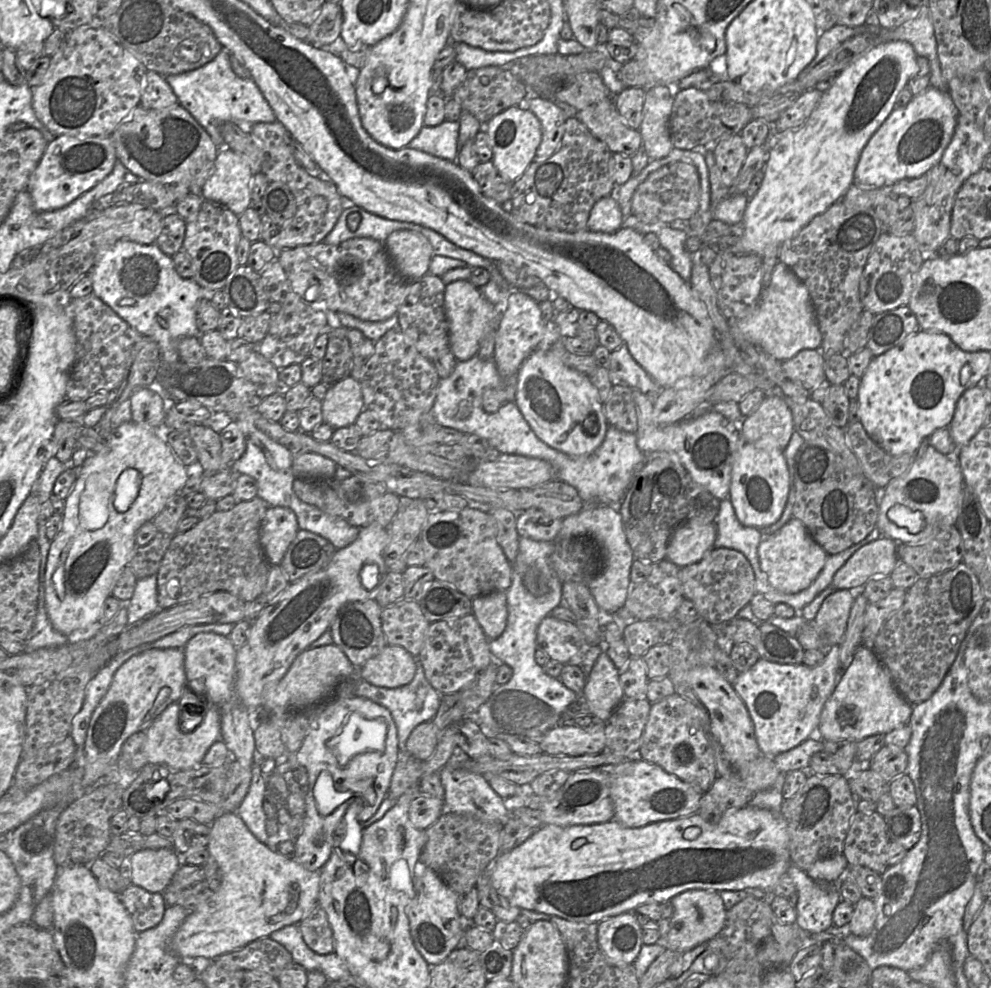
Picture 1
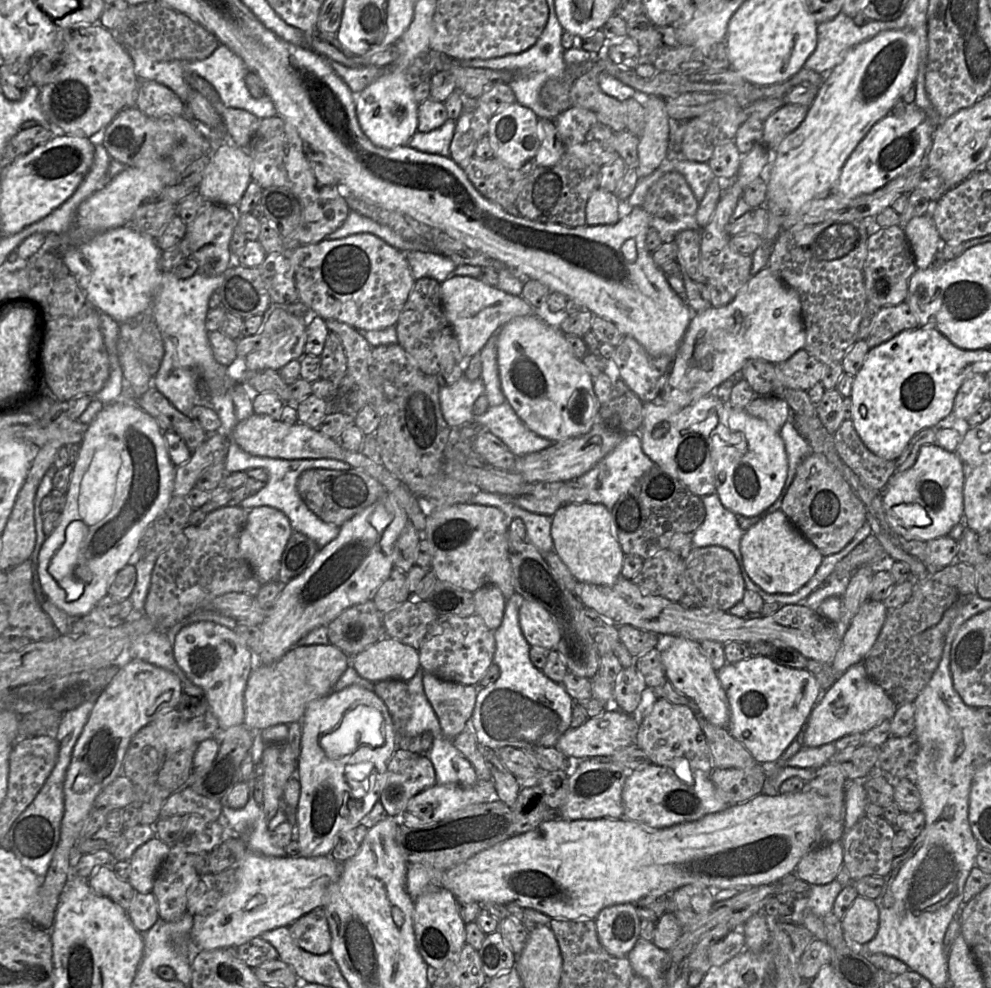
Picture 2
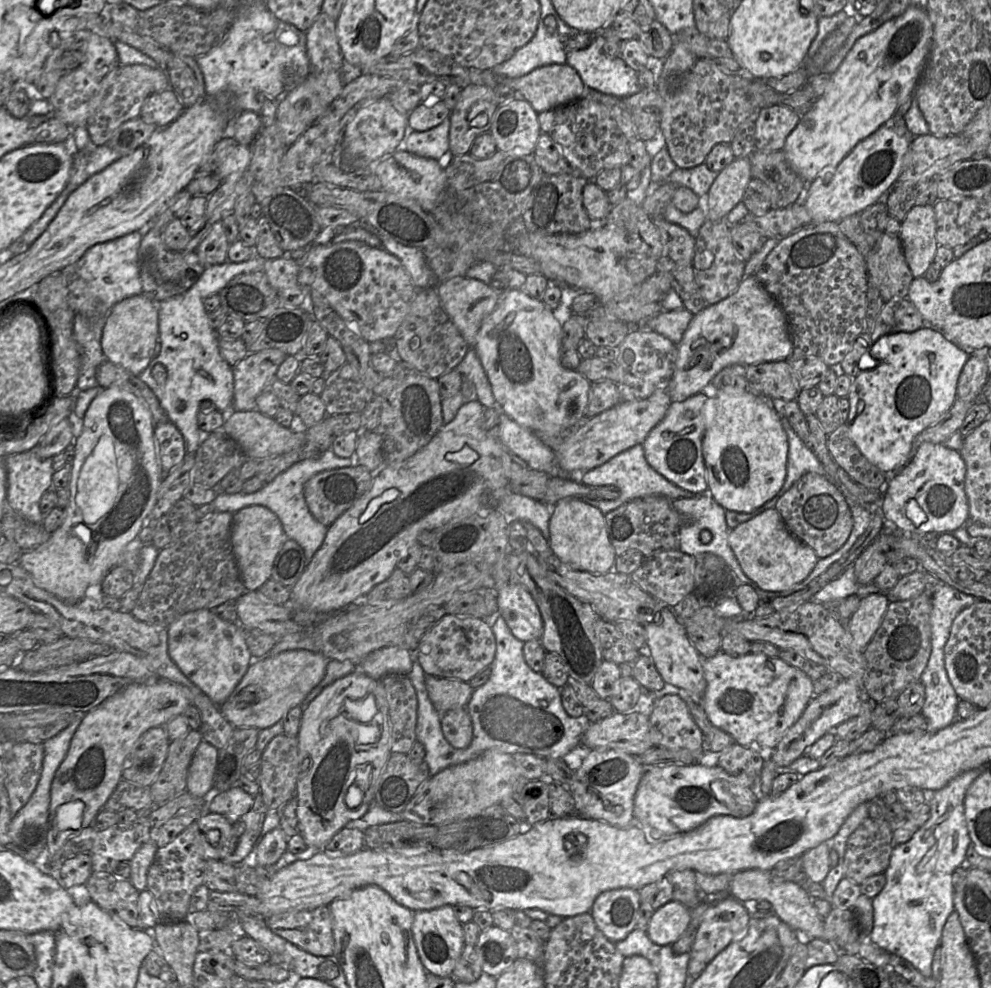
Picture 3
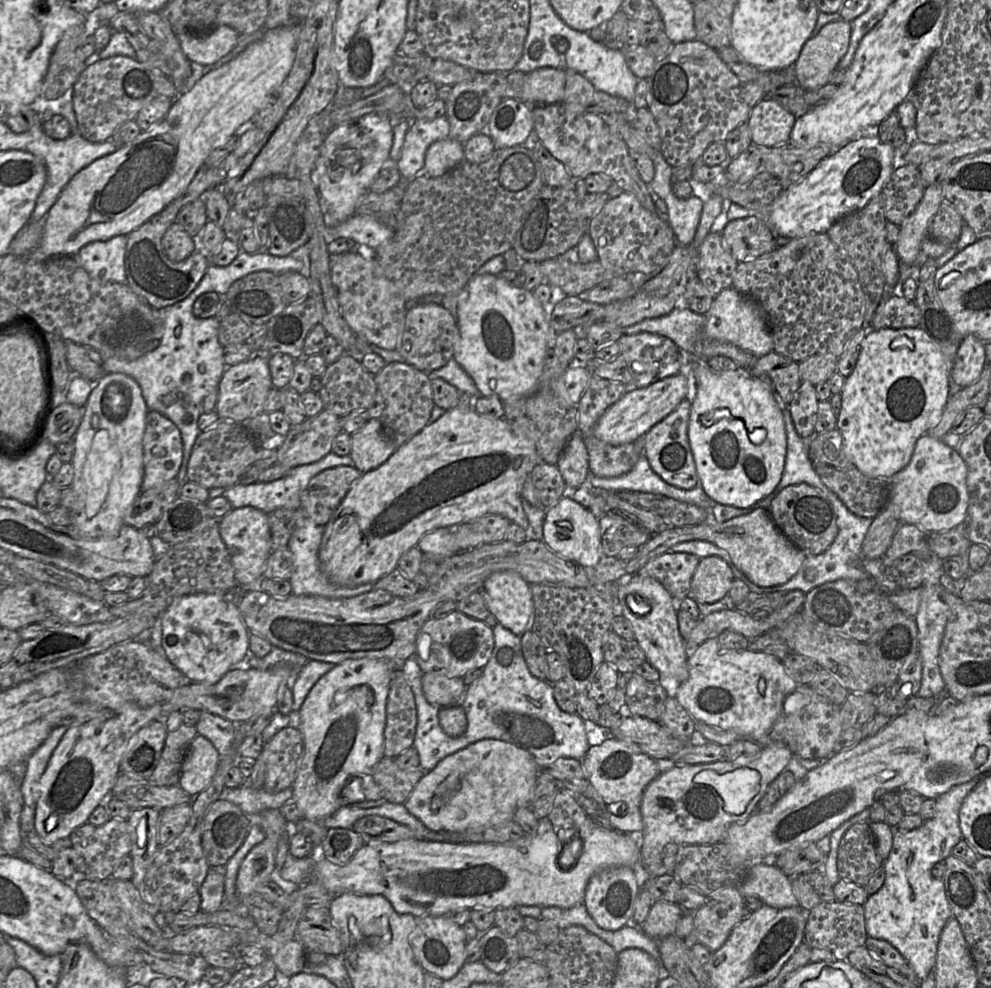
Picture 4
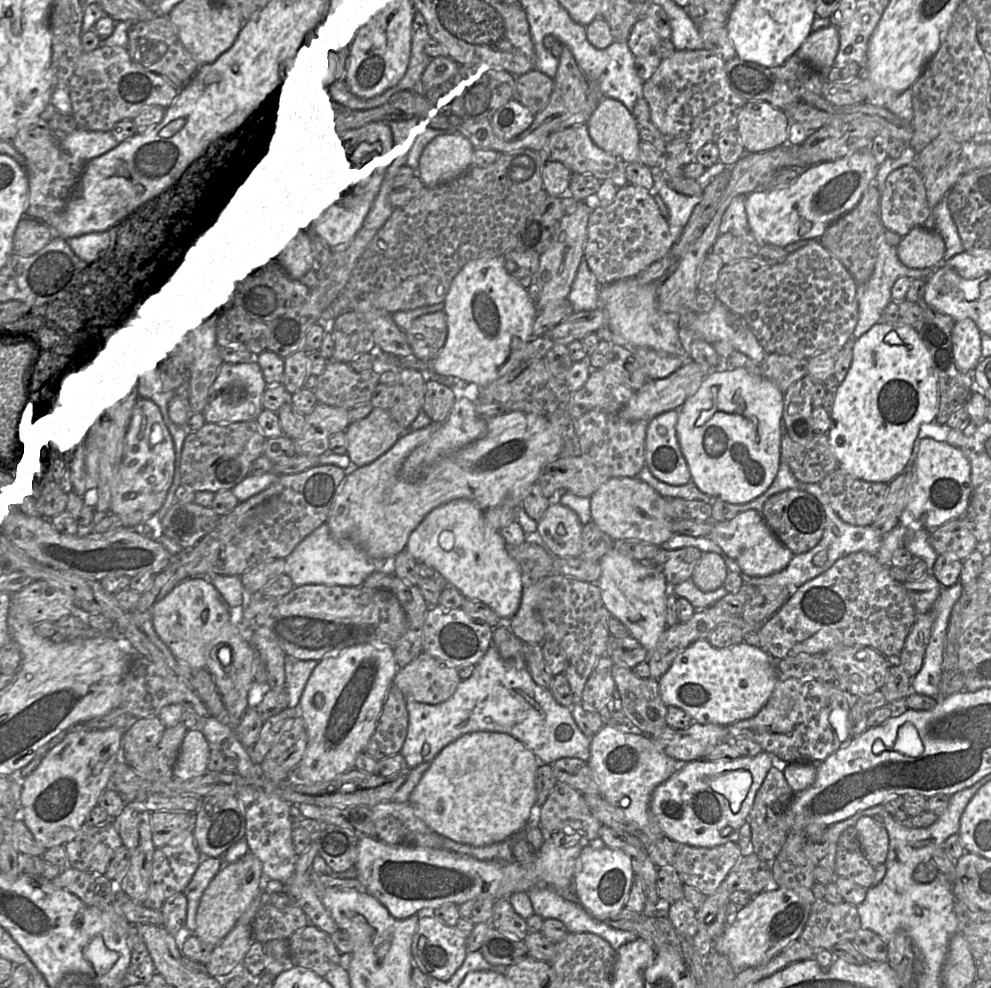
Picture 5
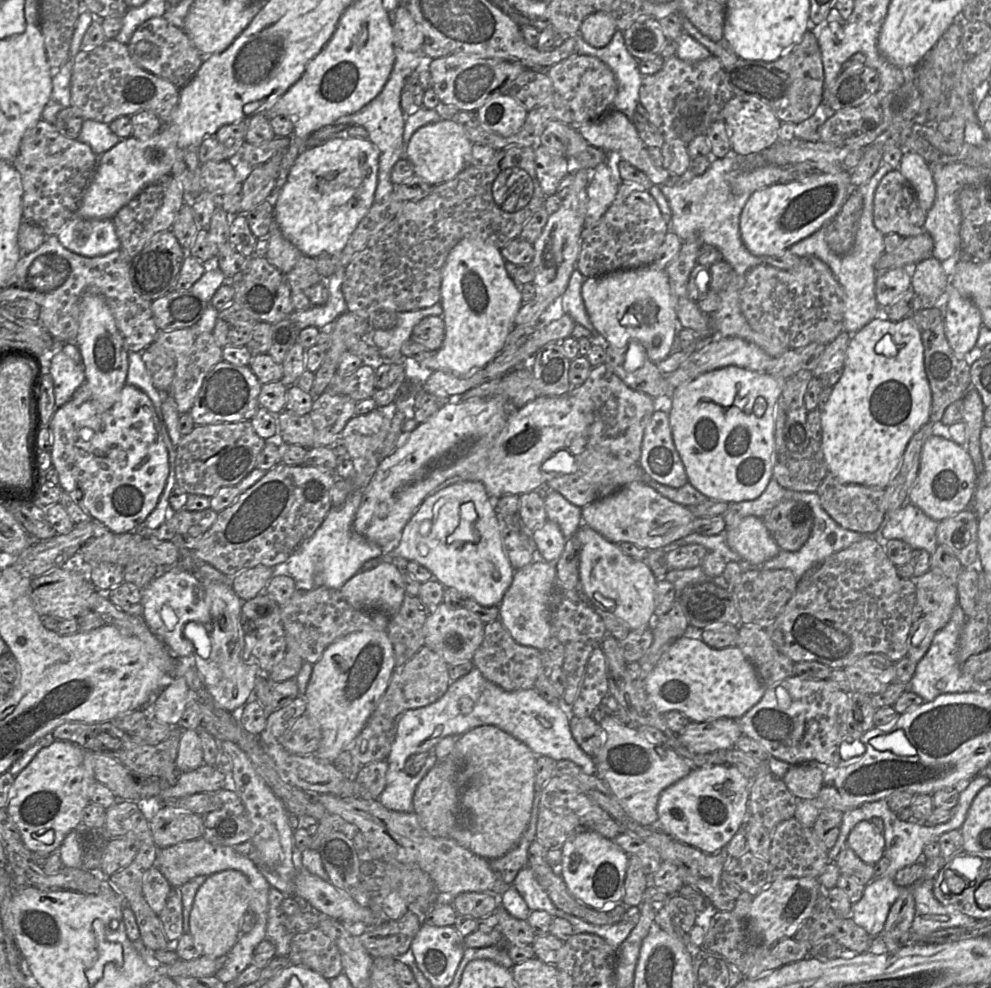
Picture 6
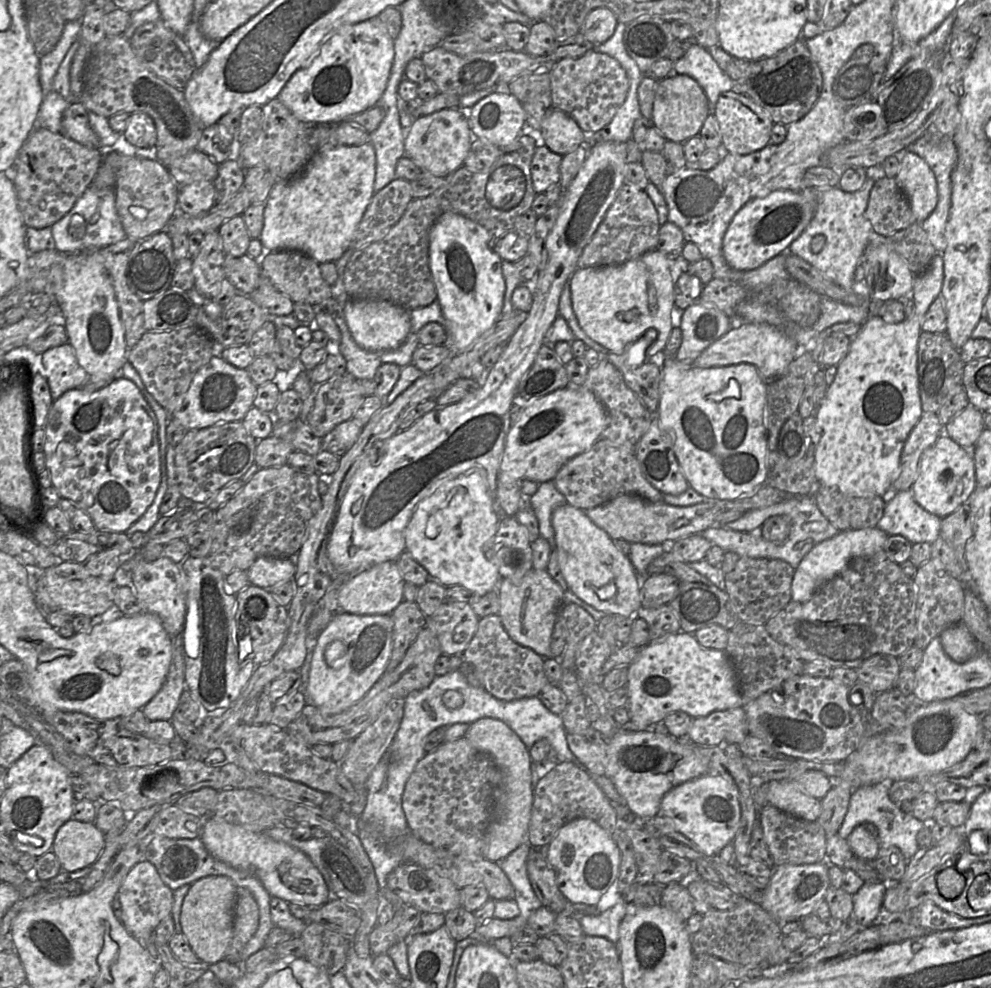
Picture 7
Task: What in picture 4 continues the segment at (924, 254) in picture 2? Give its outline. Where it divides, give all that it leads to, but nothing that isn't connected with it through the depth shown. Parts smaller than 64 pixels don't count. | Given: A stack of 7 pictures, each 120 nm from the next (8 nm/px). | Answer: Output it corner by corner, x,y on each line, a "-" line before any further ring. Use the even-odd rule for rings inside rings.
941,184
927,186
916,209
899,226
898,240
892,246
902,265
920,267
929,259
921,254
920,247
922,241
928,237
929,223
942,202

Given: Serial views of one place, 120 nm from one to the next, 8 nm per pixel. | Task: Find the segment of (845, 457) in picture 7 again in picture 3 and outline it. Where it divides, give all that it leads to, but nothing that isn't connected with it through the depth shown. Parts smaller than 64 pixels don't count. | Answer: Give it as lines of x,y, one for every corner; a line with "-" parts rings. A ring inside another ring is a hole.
927,324
914,332
886,334
871,344
868,353
877,361
877,365
861,370
852,378
847,395
850,409
845,424
850,438
871,464
884,473
897,472
911,460
915,438
940,421
953,406
957,399
958,378
970,353

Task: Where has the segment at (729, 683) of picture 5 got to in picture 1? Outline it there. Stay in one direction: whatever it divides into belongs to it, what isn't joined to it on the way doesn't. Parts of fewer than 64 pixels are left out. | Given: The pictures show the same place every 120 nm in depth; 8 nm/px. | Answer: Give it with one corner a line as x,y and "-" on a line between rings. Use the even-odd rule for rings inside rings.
840,645
831,646
825,652
824,661
815,667
759,659
748,671
739,673
731,684
749,712
762,755
774,758
818,734
822,710
841,673

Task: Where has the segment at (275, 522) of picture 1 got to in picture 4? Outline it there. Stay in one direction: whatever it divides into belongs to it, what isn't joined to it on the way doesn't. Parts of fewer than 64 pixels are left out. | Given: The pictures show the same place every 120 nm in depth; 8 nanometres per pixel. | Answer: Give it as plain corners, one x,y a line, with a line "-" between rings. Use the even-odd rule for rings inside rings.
251,506
232,509
219,520
220,536
225,543
235,570
235,579
243,594
263,577
271,549
268,514

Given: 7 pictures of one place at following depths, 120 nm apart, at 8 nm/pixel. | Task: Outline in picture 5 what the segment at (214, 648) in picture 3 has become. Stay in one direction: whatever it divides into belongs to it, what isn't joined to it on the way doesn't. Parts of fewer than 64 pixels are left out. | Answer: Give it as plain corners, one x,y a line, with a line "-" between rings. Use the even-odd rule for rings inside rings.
196,577
177,584
151,609
151,621
158,637
176,658
193,668
205,668
208,644
230,622
231,609
208,578

